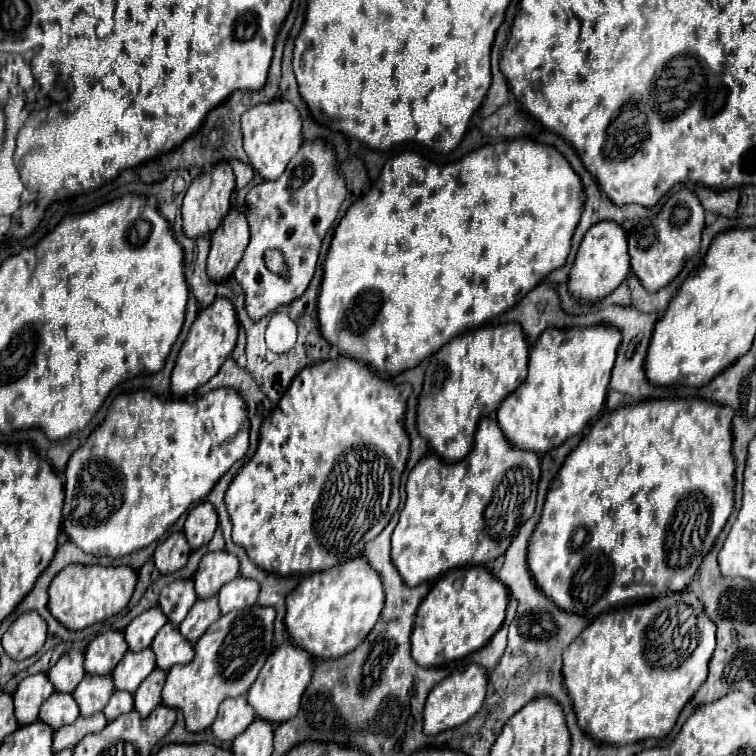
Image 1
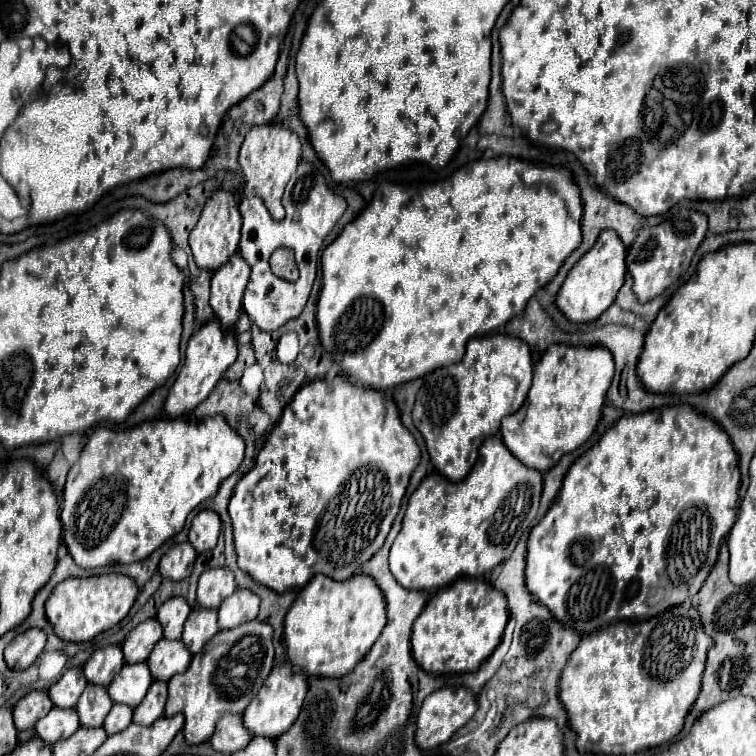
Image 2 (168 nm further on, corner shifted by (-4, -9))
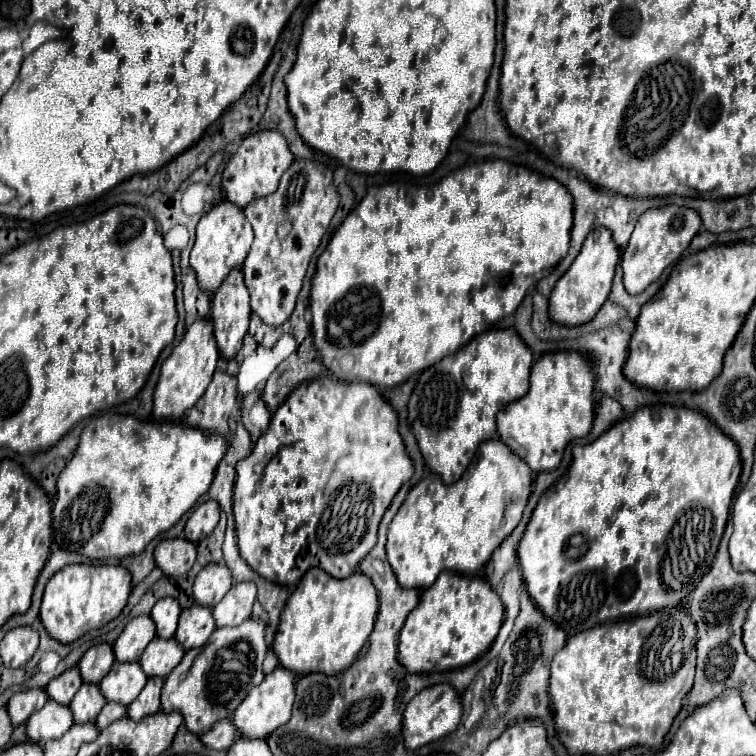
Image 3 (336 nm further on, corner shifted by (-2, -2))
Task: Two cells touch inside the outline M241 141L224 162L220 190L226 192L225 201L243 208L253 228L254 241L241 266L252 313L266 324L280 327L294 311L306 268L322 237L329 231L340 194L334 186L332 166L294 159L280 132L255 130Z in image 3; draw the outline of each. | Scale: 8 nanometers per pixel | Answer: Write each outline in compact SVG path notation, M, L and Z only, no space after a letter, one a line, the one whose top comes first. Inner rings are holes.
M255 130L245 135L241 141L234 154L224 162L220 190L226 192L226 196L223 196L225 201L244 209L252 200L272 195L276 191L280 177L292 164L294 155L283 134L276 130Z
M294 159L280 177L272 195L252 200L244 207L244 215L253 228L254 241L241 272L249 291L252 313L266 324L280 327L290 319L303 287L310 258L329 231L339 202L340 194L334 186L332 166L318 161Z

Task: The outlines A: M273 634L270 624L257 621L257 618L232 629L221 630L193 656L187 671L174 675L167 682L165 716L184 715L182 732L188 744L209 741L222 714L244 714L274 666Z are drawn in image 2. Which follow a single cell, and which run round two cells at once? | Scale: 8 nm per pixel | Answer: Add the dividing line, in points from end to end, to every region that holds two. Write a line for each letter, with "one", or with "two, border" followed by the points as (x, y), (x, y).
A: one

